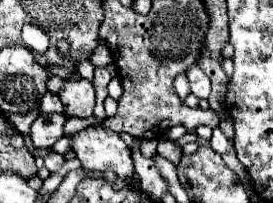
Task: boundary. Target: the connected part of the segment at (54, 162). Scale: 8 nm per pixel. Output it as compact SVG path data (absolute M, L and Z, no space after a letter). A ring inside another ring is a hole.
M50 150L50 152L44 156L44 160L46 160L46 168L48 168L50 172L56 172L56 170L60 170L60 166L62 166L62 162L64 162L64 156L60 156L58 152Z

